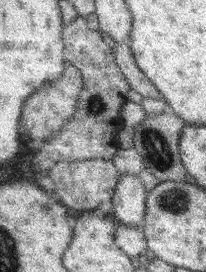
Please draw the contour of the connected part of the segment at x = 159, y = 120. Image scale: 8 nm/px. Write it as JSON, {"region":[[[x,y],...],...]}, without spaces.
{"region":[[[172,110],[159,114],[158,116],[146,116],[137,128],[135,145],[146,161],[146,169],[153,176],[157,177],[161,182],[165,181],[185,181],[185,178],[190,175],[189,170],[185,167],[182,151],[181,138],[184,134],[184,129],[189,123],[179,114]]]}

